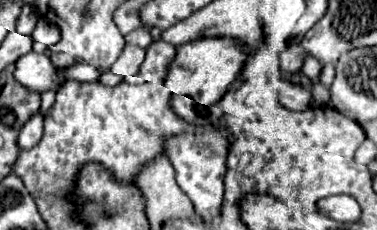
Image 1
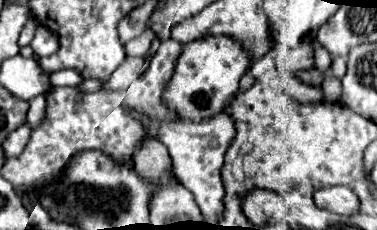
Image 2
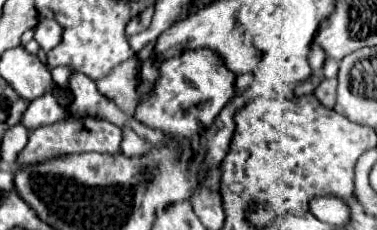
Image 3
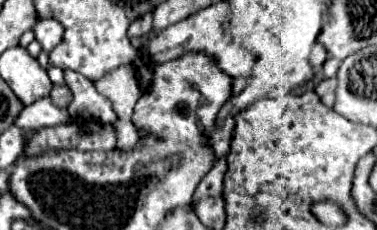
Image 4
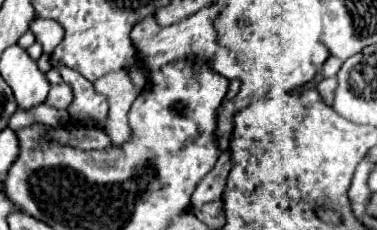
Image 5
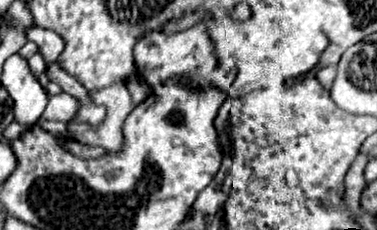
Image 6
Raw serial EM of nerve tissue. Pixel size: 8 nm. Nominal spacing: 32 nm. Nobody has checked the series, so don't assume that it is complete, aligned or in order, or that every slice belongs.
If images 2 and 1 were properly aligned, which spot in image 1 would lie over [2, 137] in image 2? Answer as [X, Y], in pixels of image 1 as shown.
[14, 133]

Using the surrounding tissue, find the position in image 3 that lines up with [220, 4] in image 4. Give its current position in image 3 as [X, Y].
[220, 4]

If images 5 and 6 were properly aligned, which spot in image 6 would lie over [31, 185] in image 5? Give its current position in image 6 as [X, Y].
[33, 195]

